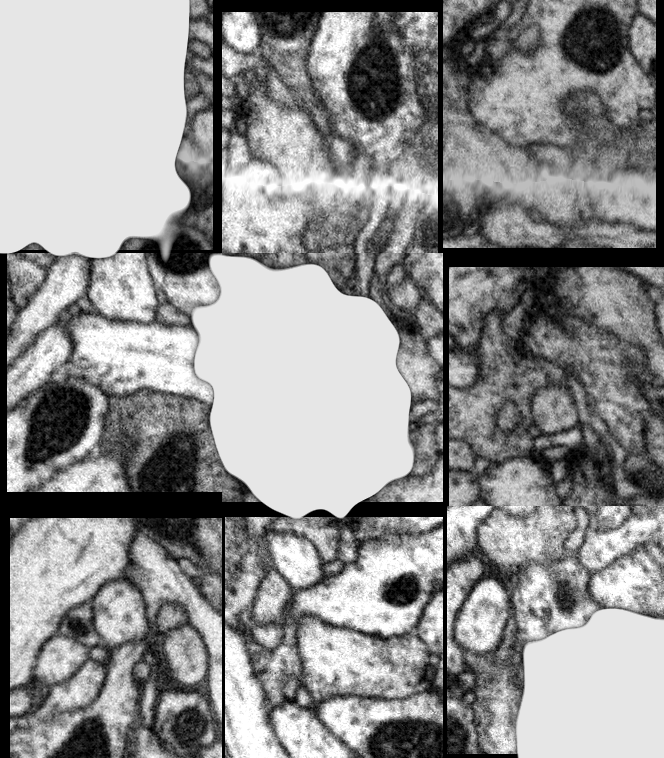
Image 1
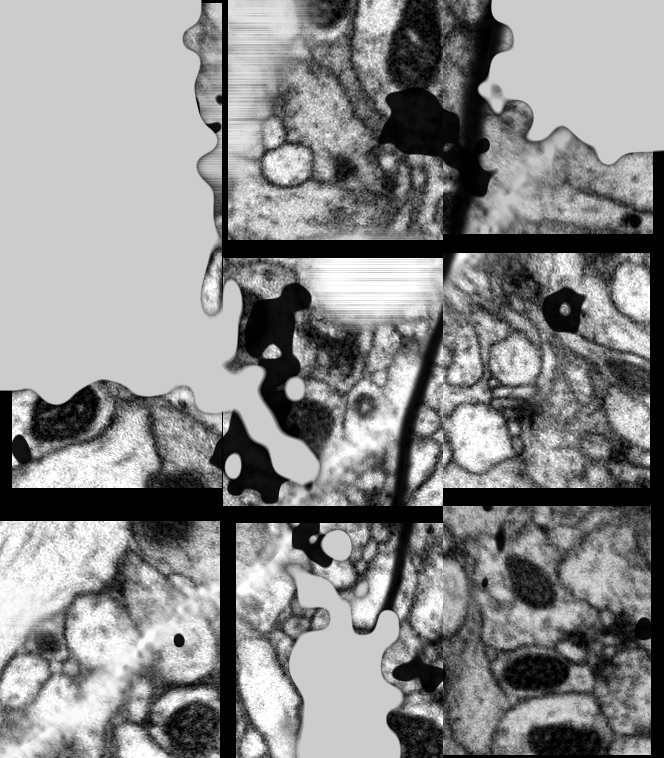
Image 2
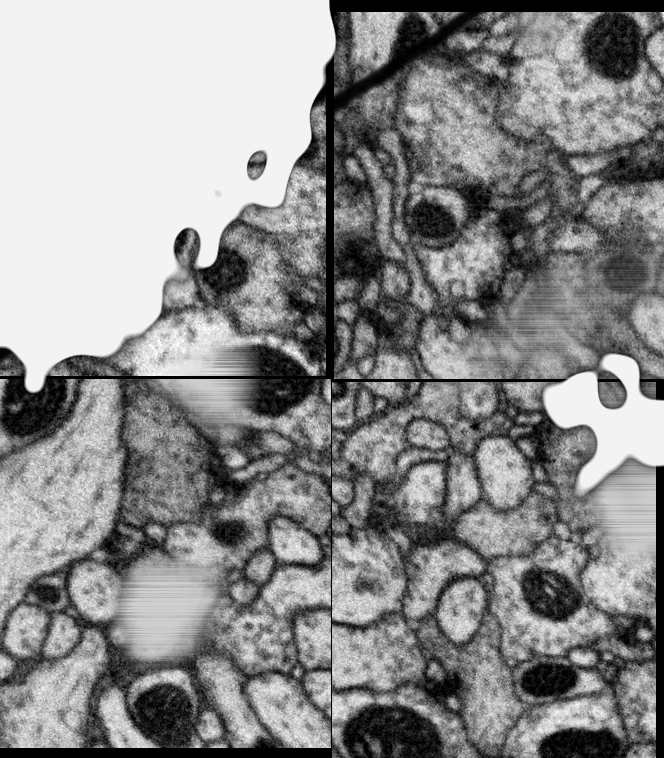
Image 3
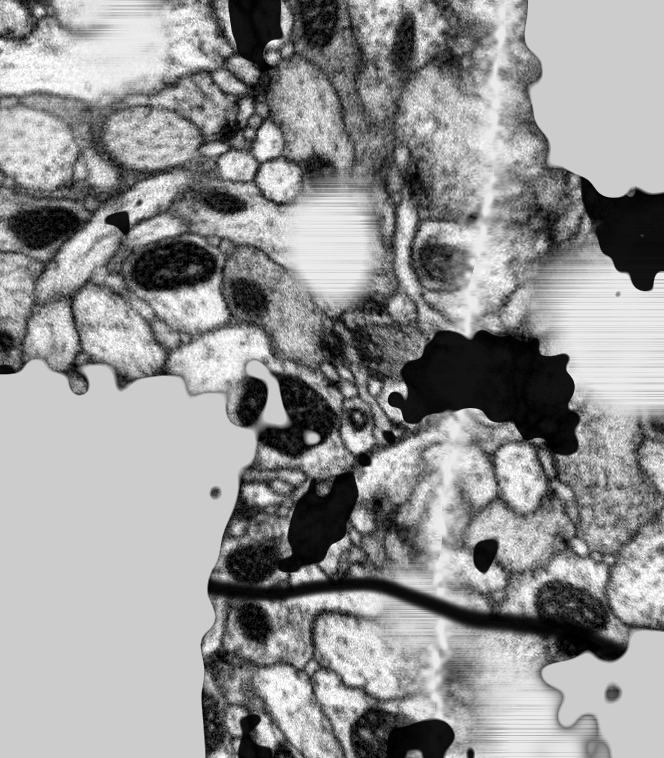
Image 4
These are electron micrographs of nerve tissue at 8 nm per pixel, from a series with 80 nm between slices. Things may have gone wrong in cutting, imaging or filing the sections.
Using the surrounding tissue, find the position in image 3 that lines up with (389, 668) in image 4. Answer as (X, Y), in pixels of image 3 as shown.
(389, 666)

